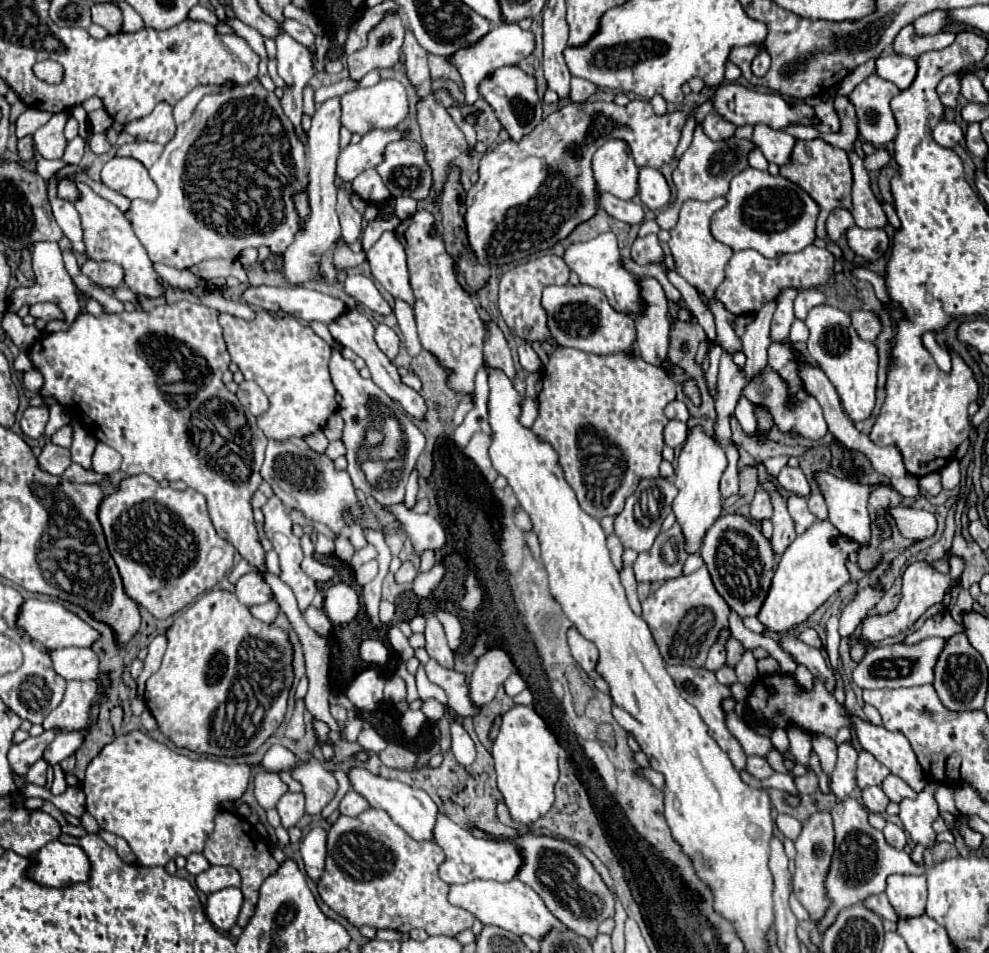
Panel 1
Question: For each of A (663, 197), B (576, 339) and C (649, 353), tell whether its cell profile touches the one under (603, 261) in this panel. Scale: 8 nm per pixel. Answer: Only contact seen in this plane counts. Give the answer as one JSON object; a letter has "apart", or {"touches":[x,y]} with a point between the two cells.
{"A":"apart","B":{"touches":[607,299]},"C":{"touches":[641,295]}}

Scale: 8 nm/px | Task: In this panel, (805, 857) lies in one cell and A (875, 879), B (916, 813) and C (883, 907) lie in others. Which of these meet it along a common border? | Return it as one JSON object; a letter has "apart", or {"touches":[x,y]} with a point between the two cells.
{"A":{"touches":[827,869]},"B":"apart","C":"apart"}

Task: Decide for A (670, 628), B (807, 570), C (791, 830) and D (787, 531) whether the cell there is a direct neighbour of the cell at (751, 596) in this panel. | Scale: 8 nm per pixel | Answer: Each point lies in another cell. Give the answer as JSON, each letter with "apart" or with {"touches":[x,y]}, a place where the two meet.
{"A":{"touches":[715,587]},"B":{"touches":[768,588]},"C":"apart","D":{"touches":[772,549]}}

